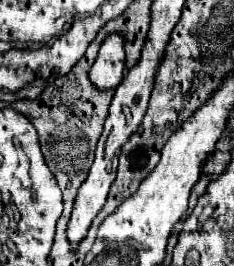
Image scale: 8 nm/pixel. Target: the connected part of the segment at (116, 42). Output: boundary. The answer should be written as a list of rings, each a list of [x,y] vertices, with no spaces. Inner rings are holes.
[[[109,35],[101,49],[99,55],[89,71],[89,79],[95,89],[107,91],[115,89],[125,75],[125,51],[123,51],[123,39],[121,35]]]

